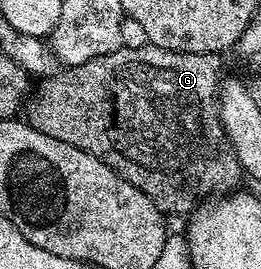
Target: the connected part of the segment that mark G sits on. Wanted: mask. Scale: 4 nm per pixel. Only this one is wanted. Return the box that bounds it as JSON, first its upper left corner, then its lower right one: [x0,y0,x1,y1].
[24,45,244,217]

